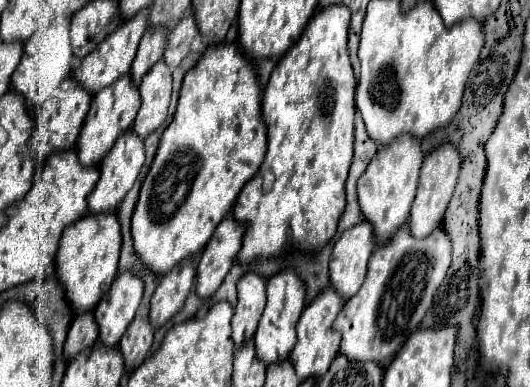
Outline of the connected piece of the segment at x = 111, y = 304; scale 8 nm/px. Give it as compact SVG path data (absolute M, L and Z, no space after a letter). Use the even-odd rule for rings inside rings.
M118 274L112 282L112 288L108 294L104 294L104 300L94 310L96 324L100 328L98 340L104 346L118 346L120 336L126 332L128 324L132 322L140 300L144 292L144 282L130 274Z

